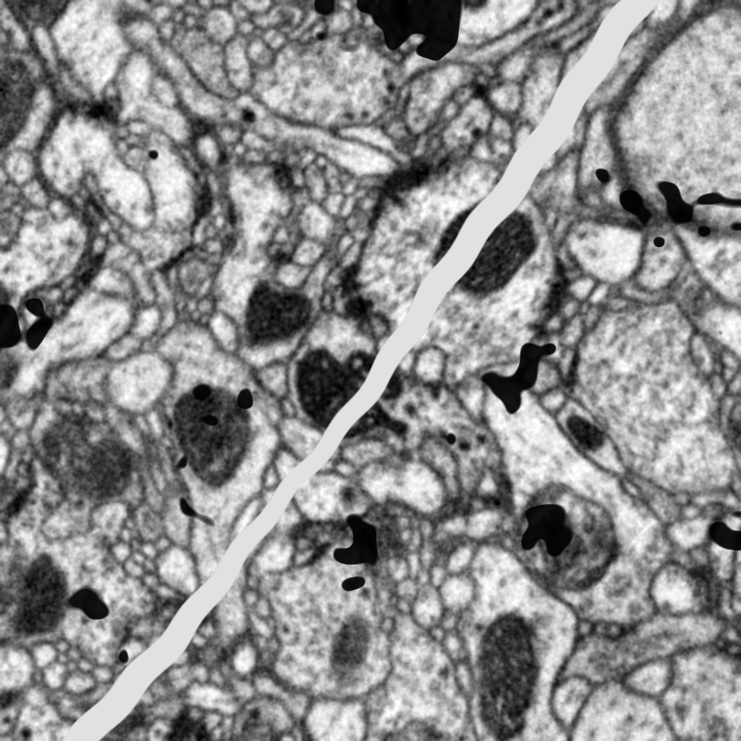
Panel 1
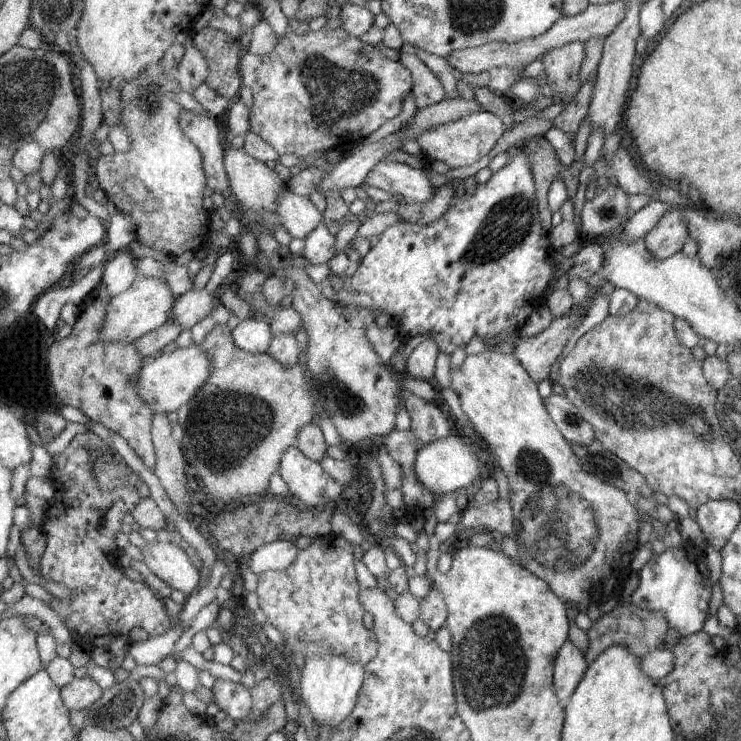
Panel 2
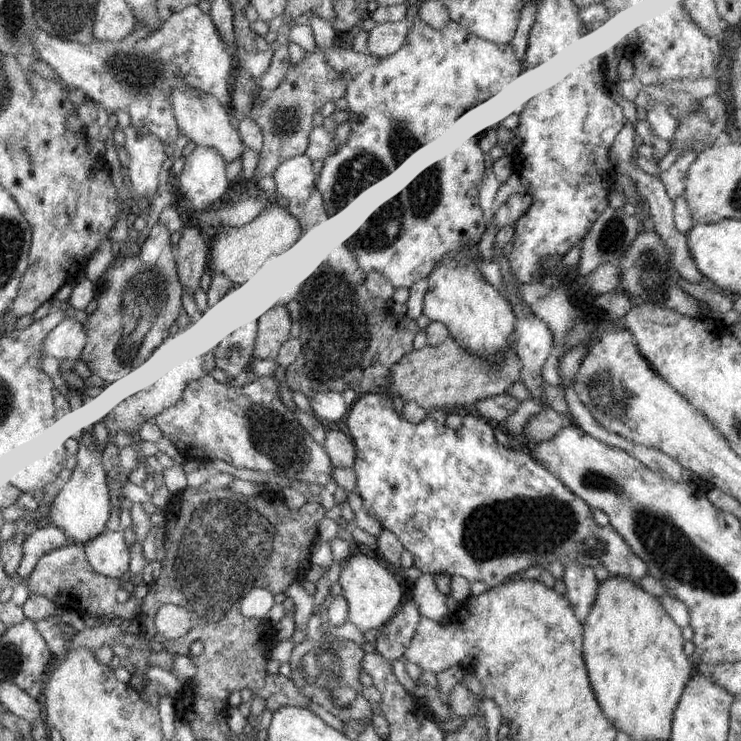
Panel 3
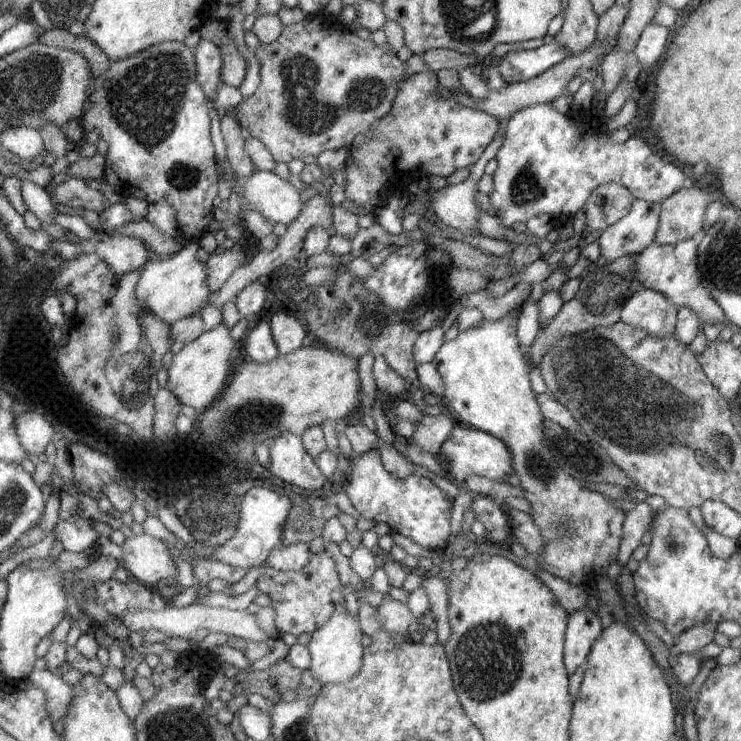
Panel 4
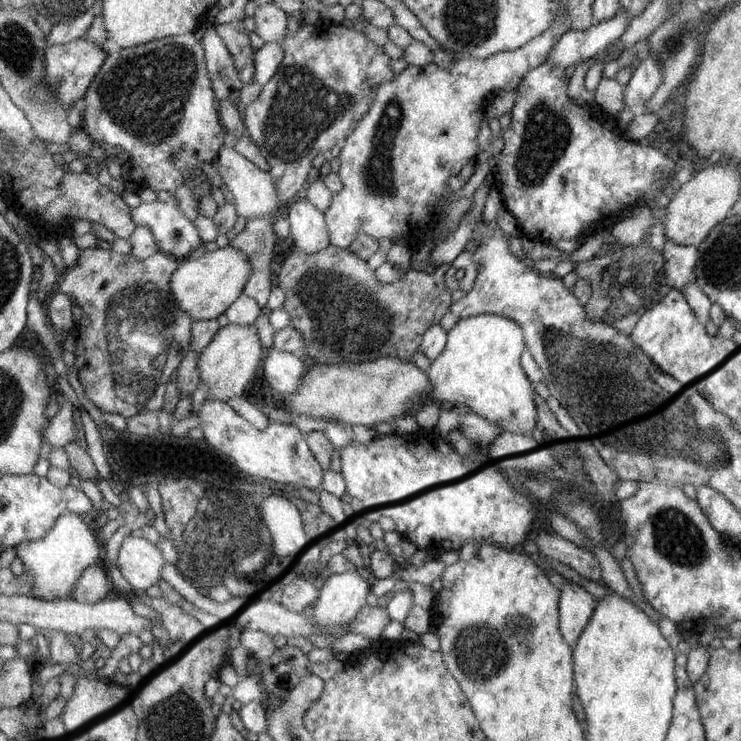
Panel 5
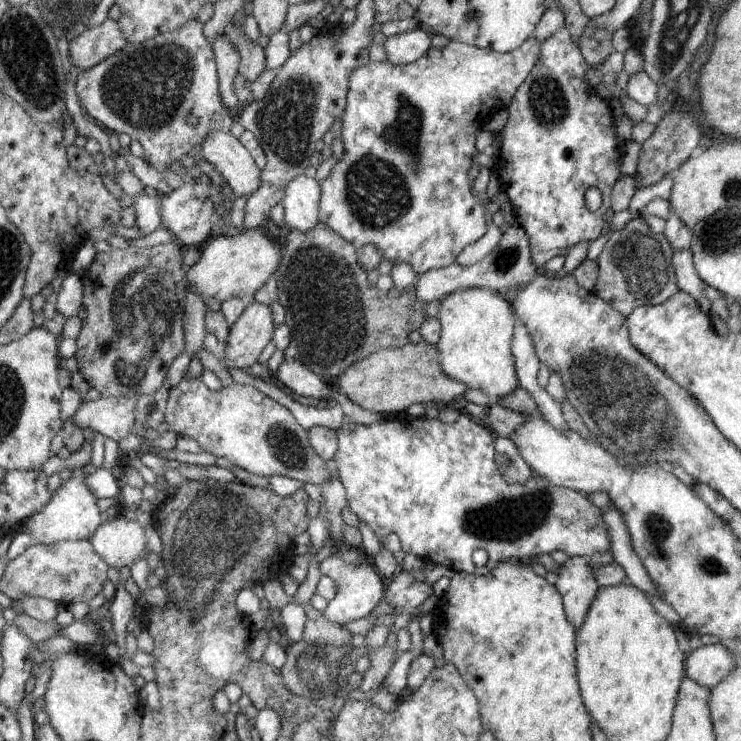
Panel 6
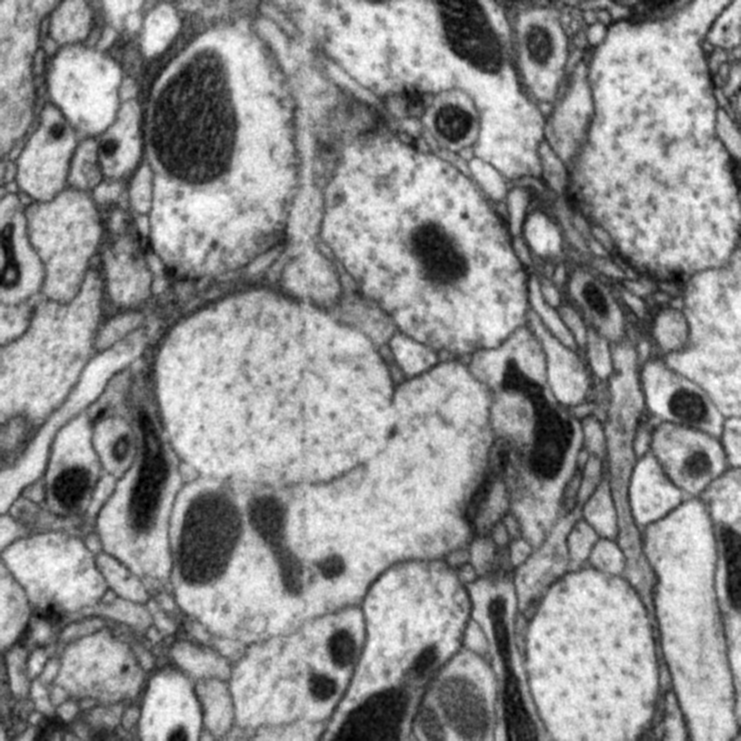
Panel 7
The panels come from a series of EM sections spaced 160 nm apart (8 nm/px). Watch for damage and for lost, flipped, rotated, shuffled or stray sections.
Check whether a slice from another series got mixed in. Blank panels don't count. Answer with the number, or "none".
7

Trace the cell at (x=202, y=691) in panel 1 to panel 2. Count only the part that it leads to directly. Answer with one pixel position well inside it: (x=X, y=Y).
(x=232, y=697)

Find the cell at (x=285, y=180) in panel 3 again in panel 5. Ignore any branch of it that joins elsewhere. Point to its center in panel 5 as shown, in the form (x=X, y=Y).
(x=310, y=232)

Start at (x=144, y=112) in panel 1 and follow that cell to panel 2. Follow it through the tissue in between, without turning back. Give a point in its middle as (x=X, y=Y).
(x=203, y=131)

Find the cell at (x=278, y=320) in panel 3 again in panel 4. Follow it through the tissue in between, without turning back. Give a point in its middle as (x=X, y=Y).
(x=201, y=370)

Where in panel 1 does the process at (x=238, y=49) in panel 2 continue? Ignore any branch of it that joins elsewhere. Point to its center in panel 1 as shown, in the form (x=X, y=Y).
(x=206, y=60)

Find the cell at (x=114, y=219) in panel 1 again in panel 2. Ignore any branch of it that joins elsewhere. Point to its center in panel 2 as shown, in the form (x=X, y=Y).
(x=172, y=168)

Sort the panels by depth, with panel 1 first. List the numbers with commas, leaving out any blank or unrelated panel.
1, 2, 4, 5, 6, 3

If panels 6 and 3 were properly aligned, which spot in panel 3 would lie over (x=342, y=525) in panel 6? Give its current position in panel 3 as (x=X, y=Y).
(x=349, y=536)

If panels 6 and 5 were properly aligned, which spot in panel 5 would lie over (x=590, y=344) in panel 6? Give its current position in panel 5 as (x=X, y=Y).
(x=594, y=352)

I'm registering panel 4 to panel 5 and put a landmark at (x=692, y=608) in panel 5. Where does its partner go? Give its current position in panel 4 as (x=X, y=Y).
(x=695, y=614)

